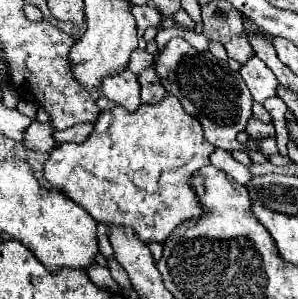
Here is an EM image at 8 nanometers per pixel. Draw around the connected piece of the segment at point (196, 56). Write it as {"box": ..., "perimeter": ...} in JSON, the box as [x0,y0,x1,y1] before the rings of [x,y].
{"box":[154,37,260,151],"perimeter":[[[174,37],[158,53],[154,69],[166,91],[176,95],[184,111],[192,113],[192,117],[196,117],[202,123],[206,141],[226,151],[260,151],[254,139],[246,143],[238,141],[238,133],[244,131],[252,115],[252,95],[248,93],[248,87],[244,85],[240,73],[230,69],[226,61],[216,59],[208,51],[200,53],[186,39]]]}

